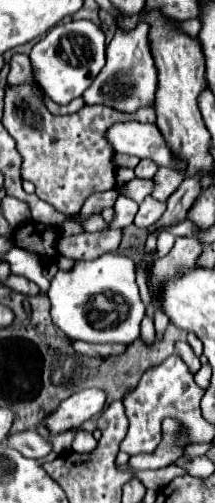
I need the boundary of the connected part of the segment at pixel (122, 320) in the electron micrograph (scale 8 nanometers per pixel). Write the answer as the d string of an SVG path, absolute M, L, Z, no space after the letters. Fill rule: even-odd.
M107 253L91 261L75 261L69 271L57 271L49 287L51 319L53 323L71 339L81 339L89 343L133 343L139 337L139 323L145 317L145 305L139 297L135 283L135 265L129 257ZM95 321L103 323L103 329L95 327Z

